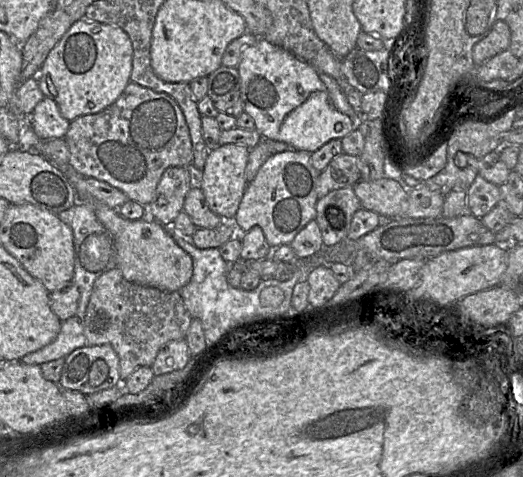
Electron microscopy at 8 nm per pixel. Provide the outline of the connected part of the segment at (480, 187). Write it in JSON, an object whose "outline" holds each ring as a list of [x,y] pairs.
{"outline":[[[478,174],[467,191],[467,212],[481,219],[500,202],[499,186]]]}

